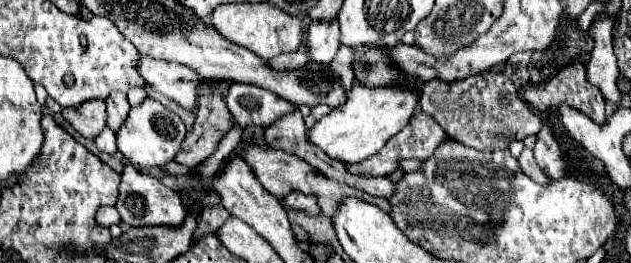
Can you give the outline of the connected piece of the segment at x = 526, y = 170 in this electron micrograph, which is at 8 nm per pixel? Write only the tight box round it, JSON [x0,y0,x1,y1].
[519,148,551,184]

